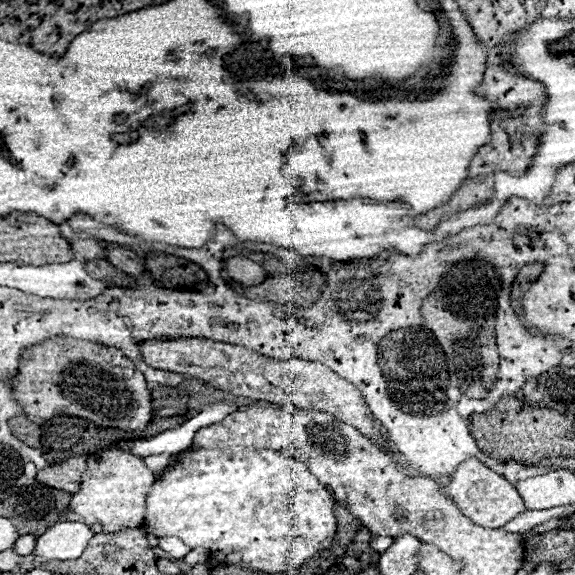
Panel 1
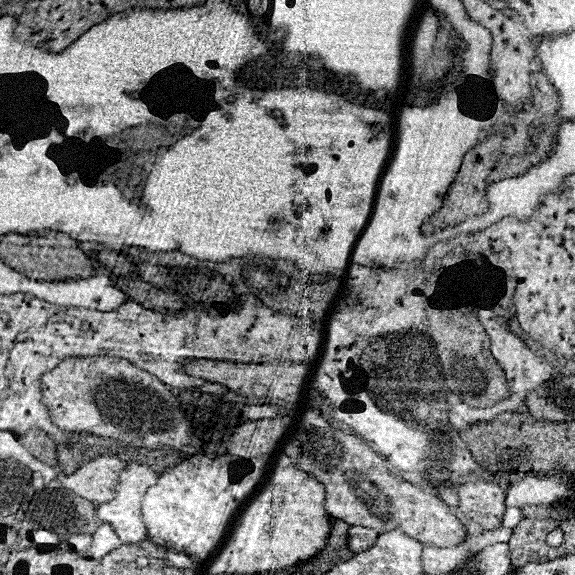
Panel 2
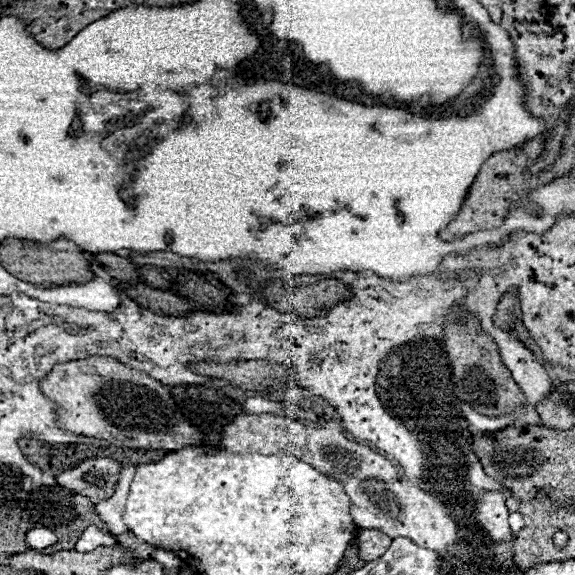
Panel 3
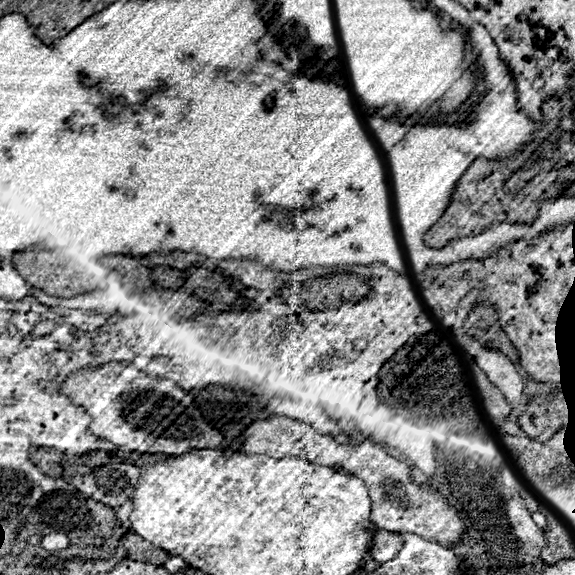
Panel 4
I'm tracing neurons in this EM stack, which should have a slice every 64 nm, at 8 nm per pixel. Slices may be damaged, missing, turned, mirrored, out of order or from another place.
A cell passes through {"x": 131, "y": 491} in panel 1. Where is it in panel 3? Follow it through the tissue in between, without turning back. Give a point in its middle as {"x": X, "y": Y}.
{"x": 111, "y": 511}

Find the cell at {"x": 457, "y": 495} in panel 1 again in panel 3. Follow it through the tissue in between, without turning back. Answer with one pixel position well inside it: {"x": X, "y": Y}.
{"x": 491, "y": 512}

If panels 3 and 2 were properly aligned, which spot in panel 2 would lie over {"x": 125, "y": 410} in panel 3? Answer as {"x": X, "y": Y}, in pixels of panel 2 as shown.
{"x": 135, "y": 414}

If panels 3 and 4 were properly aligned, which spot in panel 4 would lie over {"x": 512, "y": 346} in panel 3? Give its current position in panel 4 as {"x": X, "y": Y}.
{"x": 488, "y": 350}

